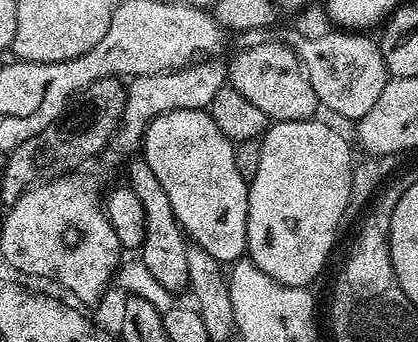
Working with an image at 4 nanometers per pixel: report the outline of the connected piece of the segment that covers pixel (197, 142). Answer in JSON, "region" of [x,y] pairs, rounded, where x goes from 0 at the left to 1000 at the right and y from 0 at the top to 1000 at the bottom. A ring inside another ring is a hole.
{"region":[[[455,313],[378,336],[342,395],[337,453],[385,529],[440,690],[531,775],[579,760],[591,728],[596,535],[567,506],[562,421],[519,377],[502,330]]]}

